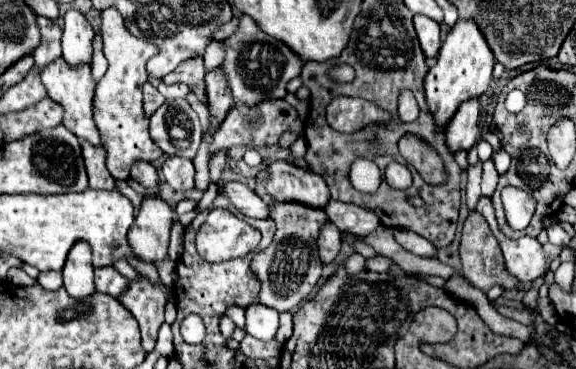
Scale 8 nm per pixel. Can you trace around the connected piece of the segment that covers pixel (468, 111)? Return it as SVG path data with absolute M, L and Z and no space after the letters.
M475 96L459 106L459 110L445 128L445 136L451 152L457 152L459 148L469 150L477 142L479 114L481 114L481 96Z

